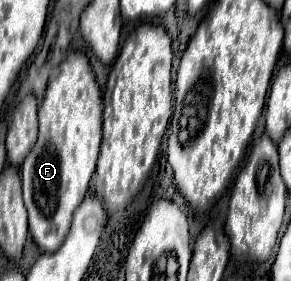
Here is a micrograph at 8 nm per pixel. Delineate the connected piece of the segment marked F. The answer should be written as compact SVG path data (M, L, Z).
M73 51L61 63L59 73L49 79L45 99L39 105L39 139L21 165L29 233L45 253L61 247L69 233L73 213L89 189L101 147L101 113L101 91L91 65L81 51Z

